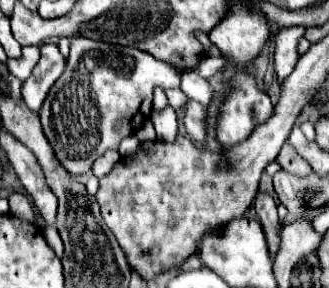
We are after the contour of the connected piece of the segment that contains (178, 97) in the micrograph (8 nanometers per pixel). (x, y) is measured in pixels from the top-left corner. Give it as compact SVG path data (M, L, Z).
M165 90L165 94L167 94L167 100L169 100L169 106L175 108L177 114L181 114L181 110L187 102L187 96L181 90Z

